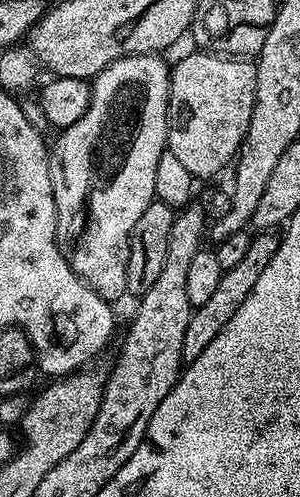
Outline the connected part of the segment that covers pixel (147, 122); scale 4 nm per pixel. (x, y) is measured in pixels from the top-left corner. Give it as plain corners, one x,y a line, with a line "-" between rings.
135,54
114,60
106,67
101,74
91,79
92,95
90,96
90,108
86,108
86,116
78,120
75,124
70,124
64,130
59,131
50,146
50,184
54,192
54,204
56,205
56,242
60,245
60,254
70,264
70,268
98,296
109,300
125,297
126,294
126,260
128,259
128,241
134,232
134,224
138,224
138,219
142,212
154,201
154,175
158,168
158,159
164,155
168,144
168,79
170,77
169,63
163,62
160,54

